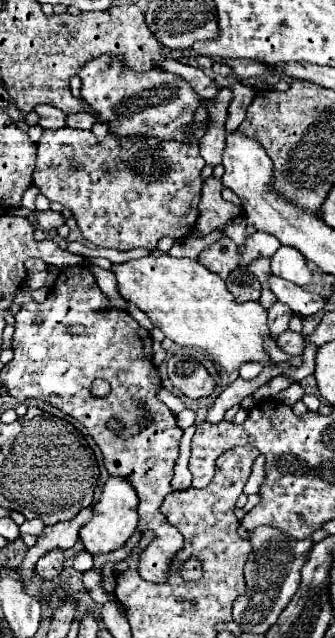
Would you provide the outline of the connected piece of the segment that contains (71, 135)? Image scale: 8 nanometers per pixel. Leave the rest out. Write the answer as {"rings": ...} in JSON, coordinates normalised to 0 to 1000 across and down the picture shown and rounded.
{"rings":[[[603,155],[579,174],[579,190],[561,196],[561,221],[472,218],[472,215],[352,215],[322,208],[310,221],[293,221],[275,205],[245,202],[131,202],[113,221],[113,246],[101,265],[101,290],[149,315],[173,315],[221,334],[233,359],[251,375],[293,387],[328,387],[352,393],[388,393],[406,387],[466,390],[484,371],[549,378],[573,368],[573,356],[591,346],[591,318],[603,299],[603,265],[609,249],[597,243],[597,218],[615,212],[627,196],[627,174]]]}

